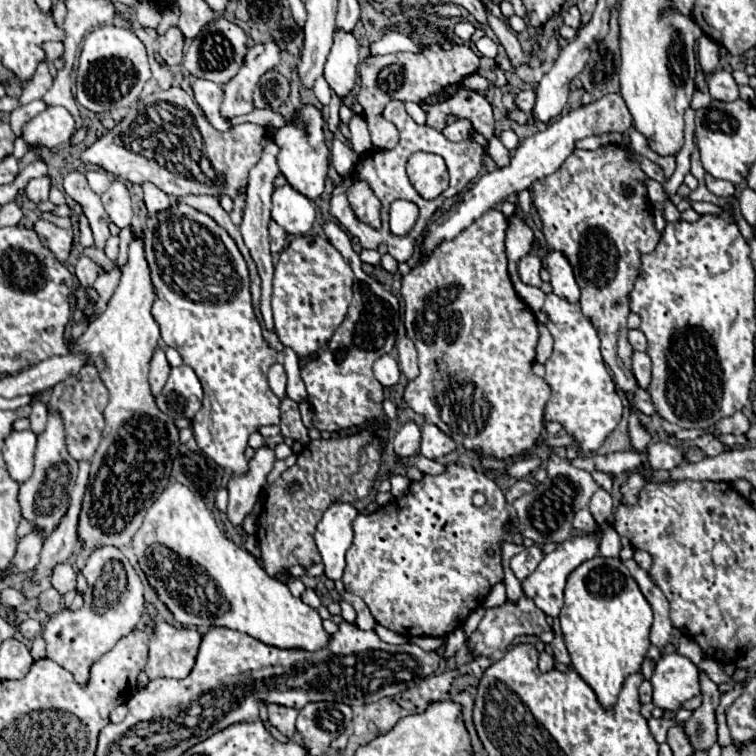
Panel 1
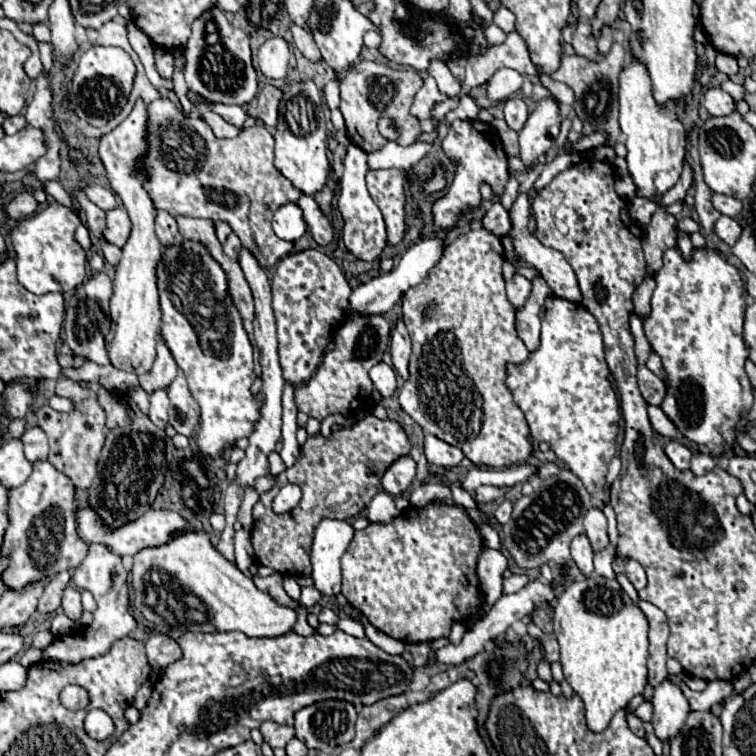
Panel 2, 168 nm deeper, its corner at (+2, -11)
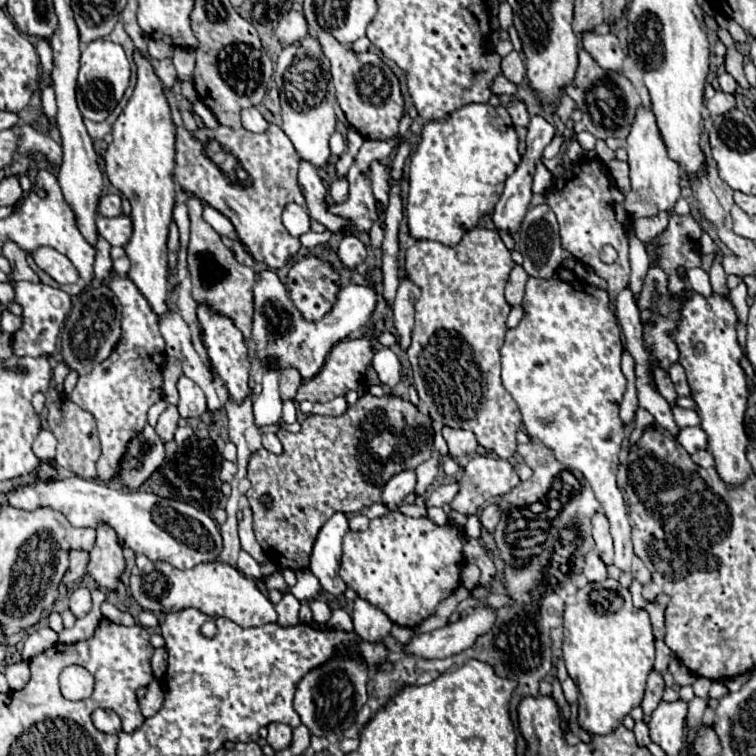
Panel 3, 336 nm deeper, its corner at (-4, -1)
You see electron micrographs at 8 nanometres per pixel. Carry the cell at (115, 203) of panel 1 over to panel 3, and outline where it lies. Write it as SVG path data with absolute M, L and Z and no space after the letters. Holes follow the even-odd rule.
M126 215L108 219L108 217L98 217L96 221L98 233L110 243L110 245L126 245L128 239L132 237L132 221Z

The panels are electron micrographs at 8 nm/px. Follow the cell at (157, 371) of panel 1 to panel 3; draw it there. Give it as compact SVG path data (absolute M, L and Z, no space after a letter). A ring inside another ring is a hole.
M170 405L158 419L156 423L156 433L158 437L162 437L164 441L172 441L174 439L174 433L176 433L176 427L178 427L178 419L180 419L180 413L174 405Z

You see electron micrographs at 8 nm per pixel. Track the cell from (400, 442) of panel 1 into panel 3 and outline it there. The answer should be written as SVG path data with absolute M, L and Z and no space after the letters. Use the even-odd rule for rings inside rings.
M402 471L394 475L382 493L382 505L388 507L390 511L398 511L400 505L404 505L404 499L414 491L416 485L416 475L414 471Z

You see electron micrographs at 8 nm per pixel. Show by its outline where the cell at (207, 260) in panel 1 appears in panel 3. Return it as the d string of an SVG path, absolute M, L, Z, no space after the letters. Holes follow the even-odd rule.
M206 305L198 307L198 323L202 327L202 343L204 343L204 349L208 353L210 365L224 379L224 383L228 387L228 393L236 401L244 399L250 393L250 389L248 389L248 367L250 367L250 363L248 363L248 351L246 351L242 333L234 327L234 323L228 317L212 313Z

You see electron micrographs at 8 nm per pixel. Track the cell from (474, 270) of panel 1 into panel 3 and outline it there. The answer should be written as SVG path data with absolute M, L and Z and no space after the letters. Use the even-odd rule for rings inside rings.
M474 227L456 247L416 241L404 259L406 273L422 289L408 349L422 407L434 421L470 429L482 447L510 459L516 453L516 431L522 427L522 415L500 379L500 347L510 313L504 285L516 265L508 247L496 231Z

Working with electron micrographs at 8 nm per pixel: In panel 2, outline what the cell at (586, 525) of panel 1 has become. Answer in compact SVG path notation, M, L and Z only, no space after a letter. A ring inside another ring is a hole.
M578 535L576 539L572 539L570 549L572 549L572 559L578 565L578 569L584 575L590 575L594 571L594 565L592 565L592 545L590 545L588 537Z

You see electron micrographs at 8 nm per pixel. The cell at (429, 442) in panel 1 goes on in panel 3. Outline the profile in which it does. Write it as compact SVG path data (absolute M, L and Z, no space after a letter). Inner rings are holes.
M444 427L442 429L442 435L448 443L448 449L450 449L450 455L452 457L468 457L468 455L474 455L476 453L476 447L478 447L478 441L474 437L474 433L466 431L466 429L452 429L452 427Z

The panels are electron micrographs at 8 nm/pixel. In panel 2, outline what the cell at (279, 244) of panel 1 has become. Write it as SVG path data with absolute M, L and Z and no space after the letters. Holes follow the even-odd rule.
M160 97L148 105L148 135L146 135L148 151L142 159L138 159L138 171L146 173L144 189L150 195L156 209L164 209L170 215L186 215L186 217L206 217L212 221L226 221L232 231L240 237L242 245L248 247L262 267L276 265L282 257L292 251L292 243L276 237L272 231L272 213L284 203L296 203L300 191L280 175L274 167L274 139L264 129L264 125L254 125L244 129L234 139L218 139L208 123L198 117L186 117L182 109L178 109L168 97Z

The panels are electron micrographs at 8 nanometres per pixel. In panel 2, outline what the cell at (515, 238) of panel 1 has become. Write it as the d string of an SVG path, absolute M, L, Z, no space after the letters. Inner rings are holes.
M518 195L516 201L512 203L512 207L508 209L508 215L510 215L512 227L510 227L510 231L506 235L512 239L512 245L514 245L514 257L512 257L512 261L514 263L516 261L524 261L530 267L534 267L536 271L540 271L540 275L550 285L550 289L554 291L556 297L568 299L572 303L580 303L582 301L582 295L580 295L580 289L578 289L578 283L576 283L576 273L572 271L572 265L564 259L564 255L560 251L554 251L554 249L544 247L534 237L534 233L530 233L530 229L528 229L528 221L530 221L530 201L528 201L528 195Z

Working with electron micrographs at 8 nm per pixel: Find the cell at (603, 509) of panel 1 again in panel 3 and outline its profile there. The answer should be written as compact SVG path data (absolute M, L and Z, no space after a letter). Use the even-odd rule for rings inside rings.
M596 513L592 517L592 525L594 525L594 541L596 541L596 551L602 557L602 561L606 565L612 563L614 559L614 549L612 549L612 535L610 535L610 525L604 517L604 513Z

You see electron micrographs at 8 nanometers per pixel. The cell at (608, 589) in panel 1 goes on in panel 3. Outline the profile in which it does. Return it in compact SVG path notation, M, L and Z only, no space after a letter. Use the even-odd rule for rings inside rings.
M606 579L602 583L590 583L578 591L576 603L568 605L564 611L564 645L562 659L568 669L570 679L576 683L580 697L584 701L586 713L578 719L578 725L590 735L612 733L622 719L640 705L644 697L646 679L654 665L654 635L650 627L650 617L646 611L632 605L632 595L616 579Z

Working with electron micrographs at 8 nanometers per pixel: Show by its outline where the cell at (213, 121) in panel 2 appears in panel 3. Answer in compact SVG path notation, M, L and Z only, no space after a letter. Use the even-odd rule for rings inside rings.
M176 47L174 49L174 65L178 71L178 77L192 81L192 71L194 71L194 51L192 49L182 49Z

